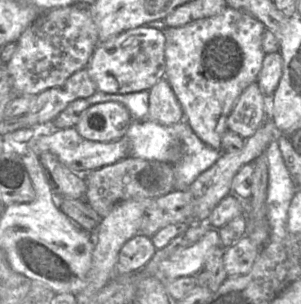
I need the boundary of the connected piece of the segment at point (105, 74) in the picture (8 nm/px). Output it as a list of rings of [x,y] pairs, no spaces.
[[[141,26],[99,42],[86,68],[98,92],[128,94],[149,92],[160,79],[165,78],[165,67],[163,30]]]

